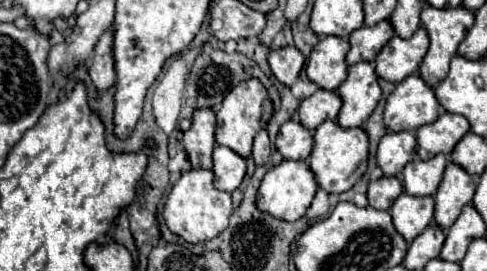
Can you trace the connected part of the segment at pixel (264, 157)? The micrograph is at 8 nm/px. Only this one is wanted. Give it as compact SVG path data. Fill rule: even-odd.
M259 130L255 140L253 140L253 160L257 166L265 164L269 160L271 148L269 148L269 138L267 138L267 130Z

